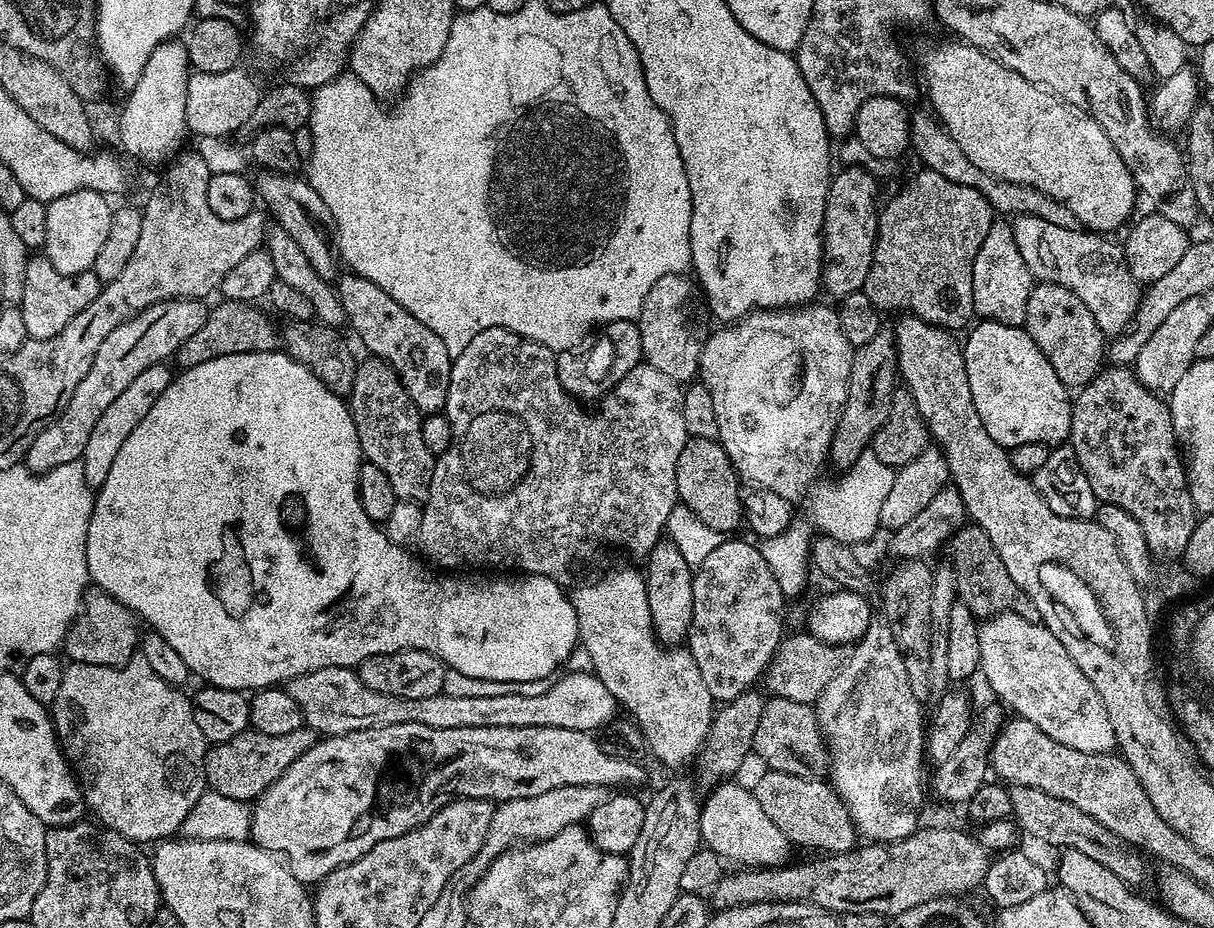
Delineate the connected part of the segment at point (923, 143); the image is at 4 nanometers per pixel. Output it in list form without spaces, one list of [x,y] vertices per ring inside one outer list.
[[[927,111],[920,112],[911,117],[910,120],[910,148],[921,160],[923,167],[934,174],[942,174],[942,178],[950,178],[950,182],[958,182],[962,186],[970,186],[978,190],[986,198],[986,202],[992,208],[993,213],[1003,214],[1008,218],[1018,216],[1037,216],[1042,218],[1042,222],[1051,222],[1054,226],[1062,226],[1066,230],[1074,230],[1078,227],[1074,213],[1066,205],[1060,204],[1058,198],[1050,198],[1050,194],[1042,194],[1029,184],[1019,184],[1018,182],[1006,182],[999,180],[997,176],[986,174],[986,170],[978,170],[966,154],[958,147],[958,142],[950,138],[943,127]]]

